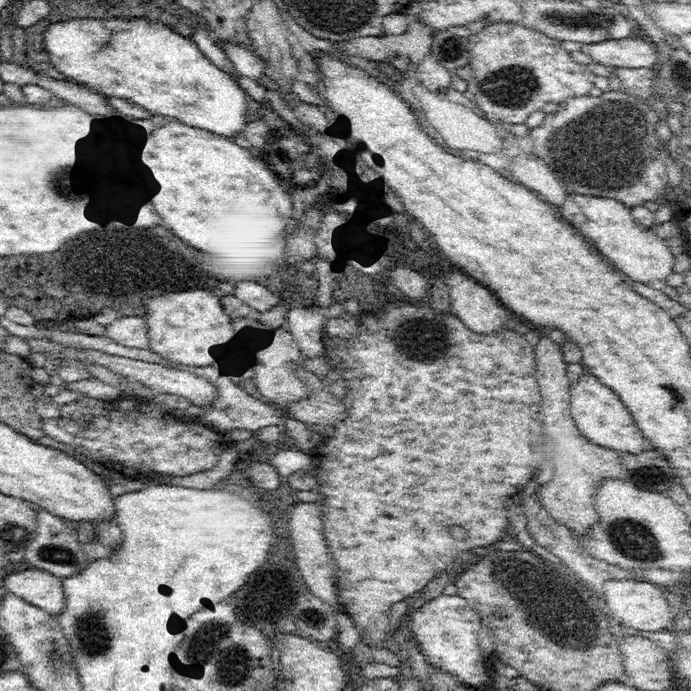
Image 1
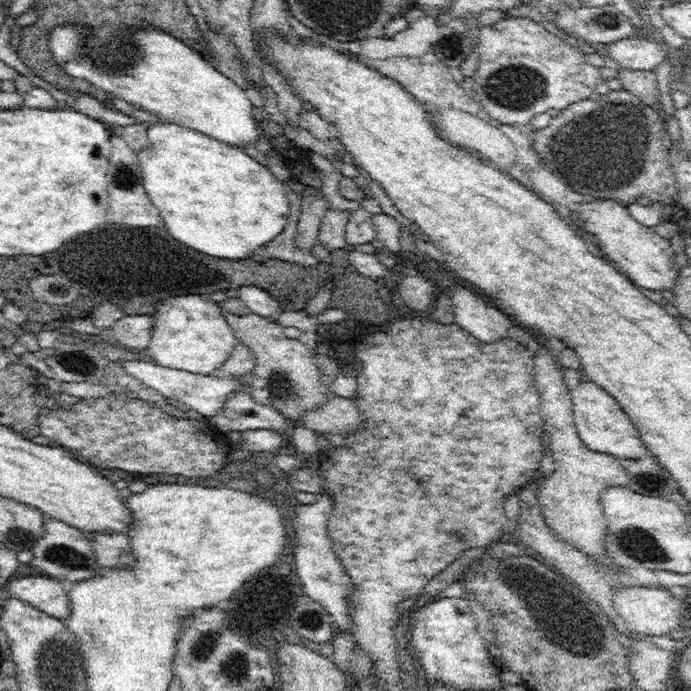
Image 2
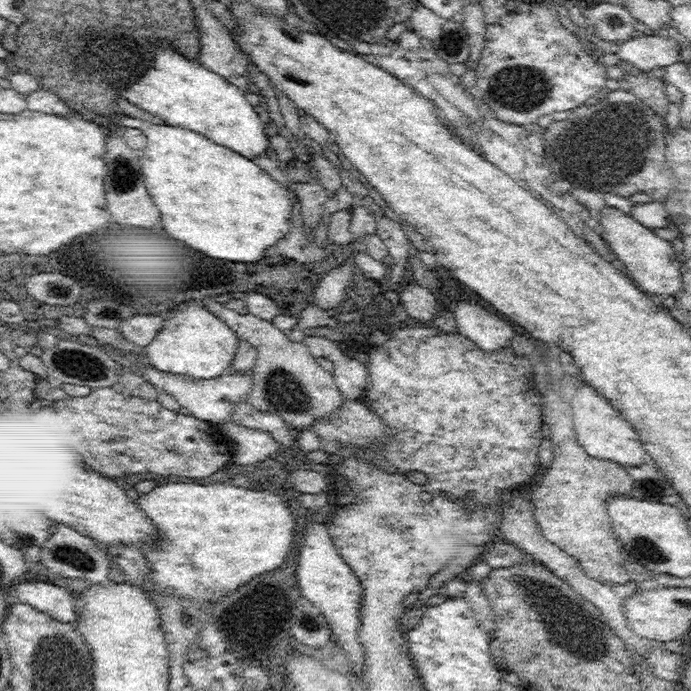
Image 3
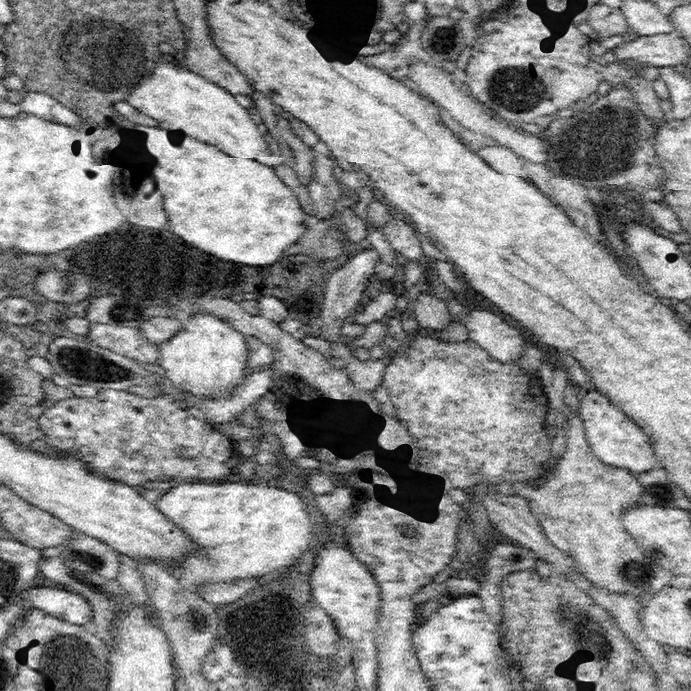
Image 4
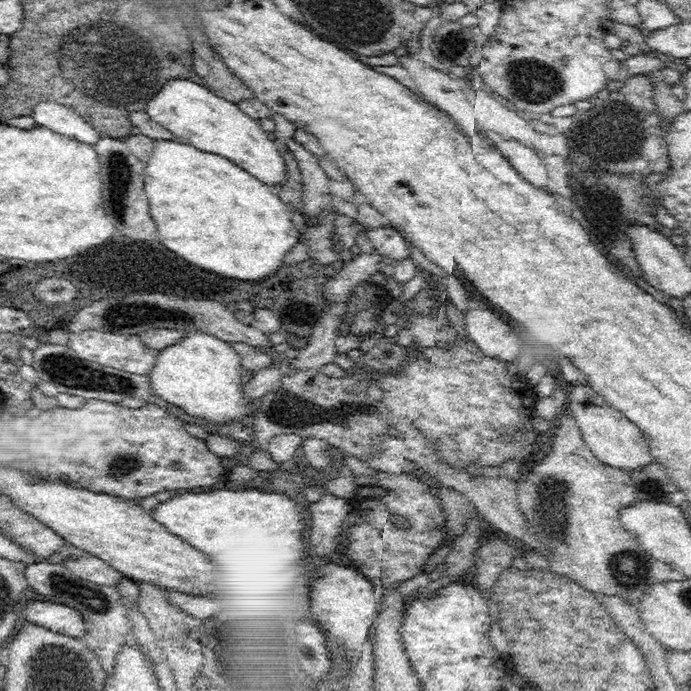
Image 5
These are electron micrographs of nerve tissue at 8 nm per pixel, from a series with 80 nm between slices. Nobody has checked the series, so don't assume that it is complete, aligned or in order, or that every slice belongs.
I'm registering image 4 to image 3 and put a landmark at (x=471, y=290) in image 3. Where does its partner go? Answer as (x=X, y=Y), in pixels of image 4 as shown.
(x=480, y=290)

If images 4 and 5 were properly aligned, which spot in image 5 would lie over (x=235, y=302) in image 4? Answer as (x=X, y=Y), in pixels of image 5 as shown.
(x=225, y=311)

